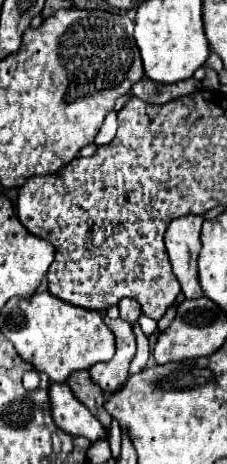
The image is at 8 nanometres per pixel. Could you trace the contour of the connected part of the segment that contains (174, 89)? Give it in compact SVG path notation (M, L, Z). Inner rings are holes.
M142 76L132 86L132 94L150 104L166 104L168 100L192 94L196 86L198 82L194 78L182 80L182 84L154 84L154 80L148 80L148 76Z

